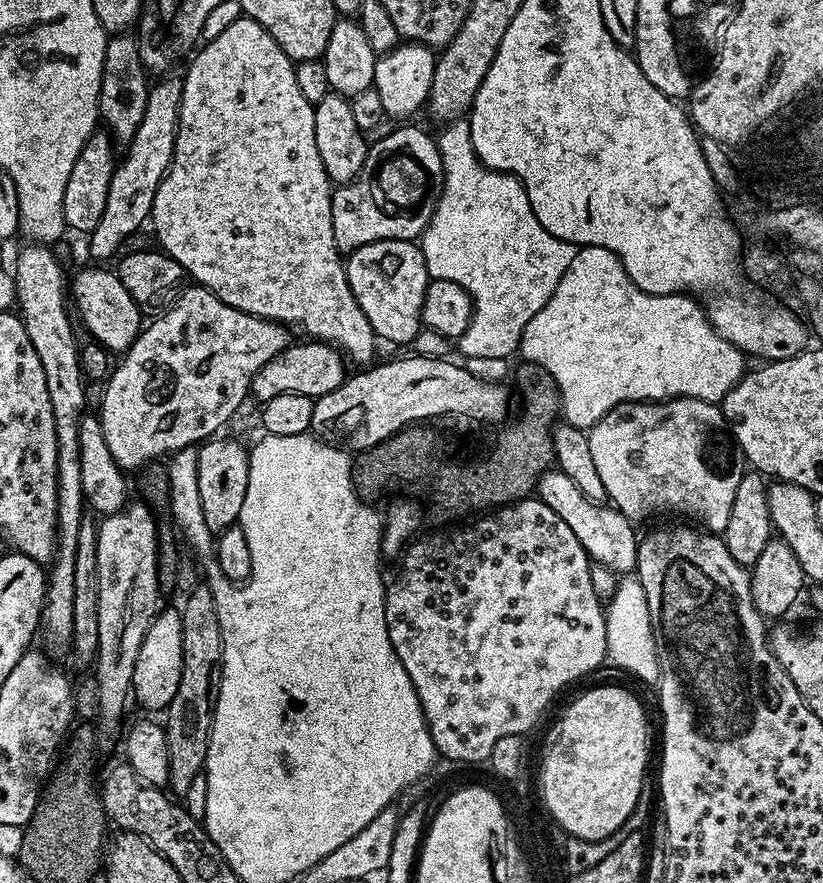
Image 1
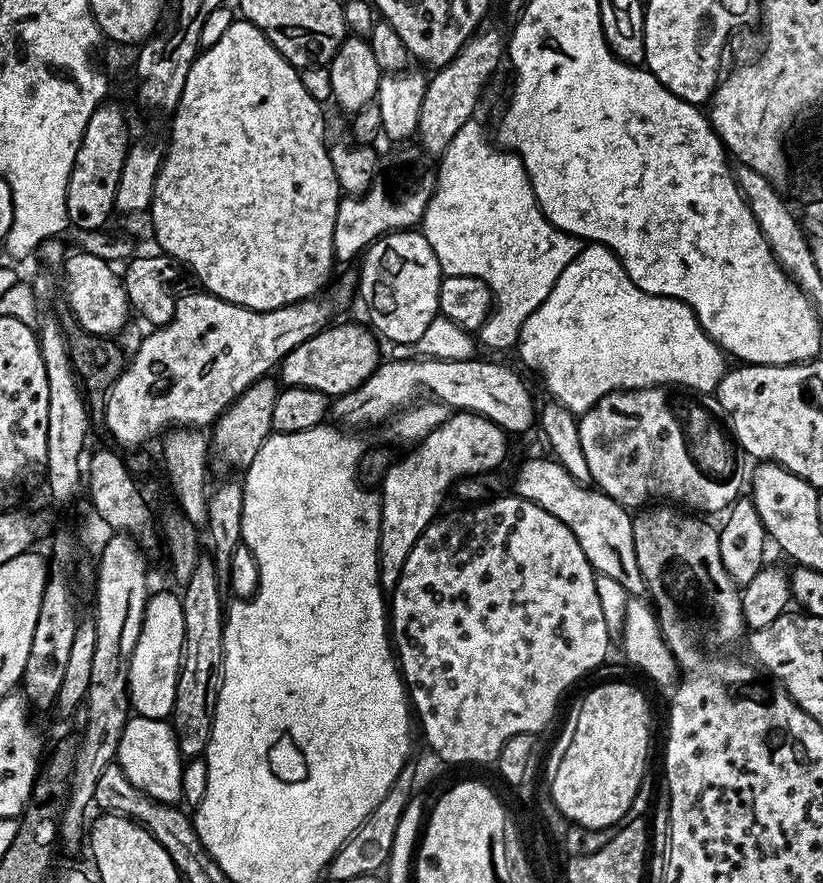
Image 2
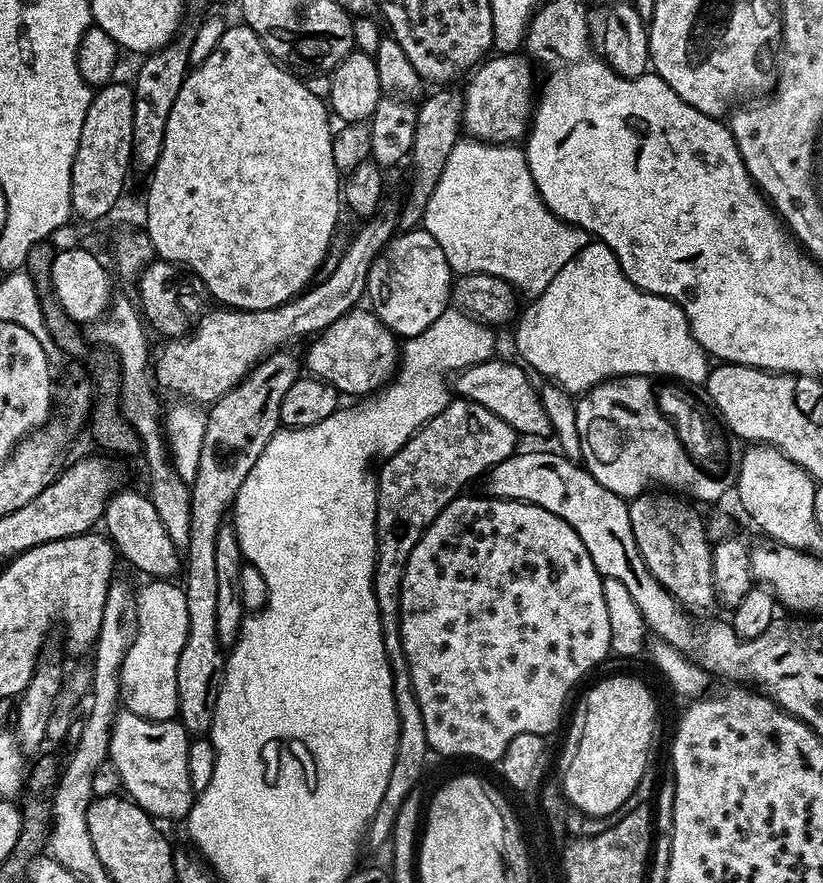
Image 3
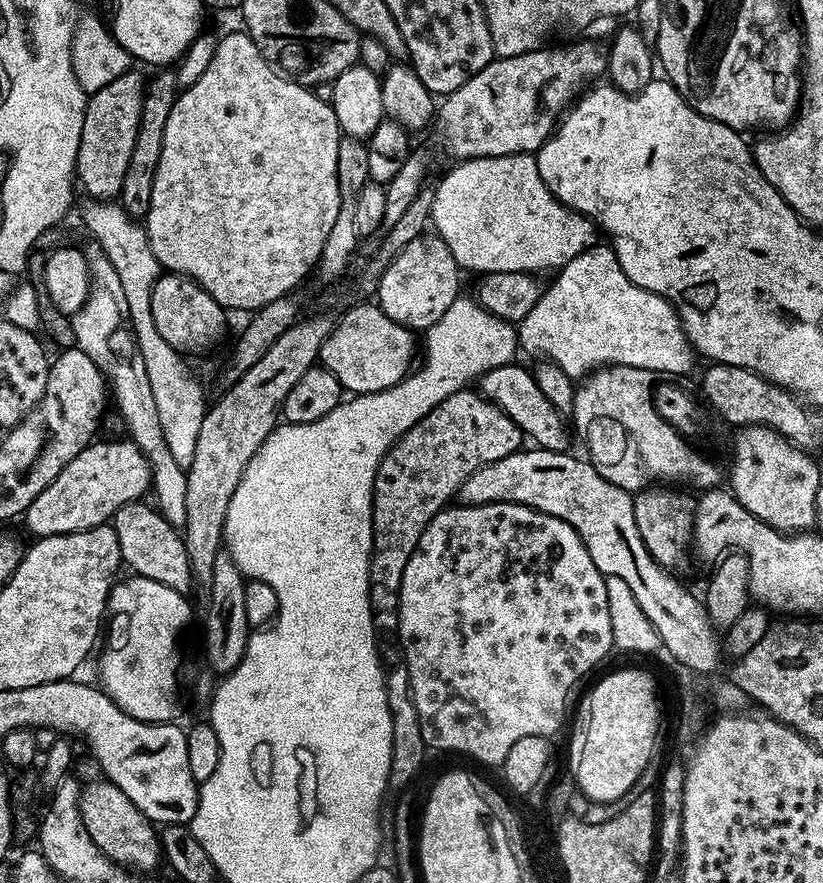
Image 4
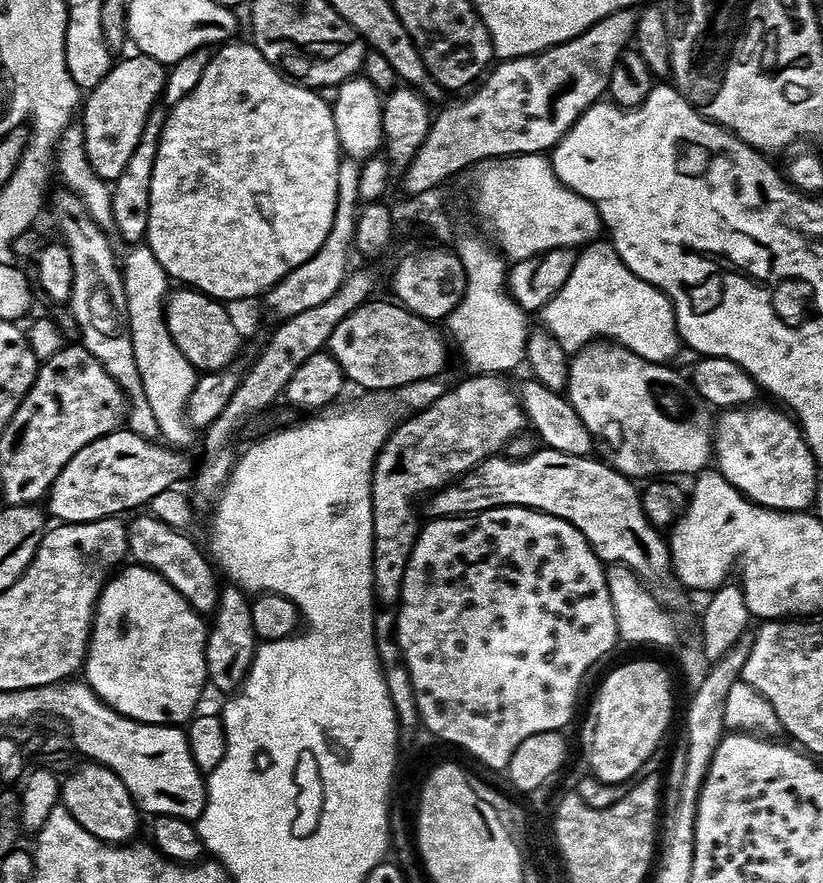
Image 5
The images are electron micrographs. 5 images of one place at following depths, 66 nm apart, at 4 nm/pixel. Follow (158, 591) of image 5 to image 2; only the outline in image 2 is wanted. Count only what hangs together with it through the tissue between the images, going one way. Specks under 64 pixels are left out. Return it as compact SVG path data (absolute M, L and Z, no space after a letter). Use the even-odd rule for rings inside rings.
M153 591L146 602L138 646L130 658L128 698L131 709L140 716L167 719L173 710L180 677L180 658L184 655L184 619L177 593Z

